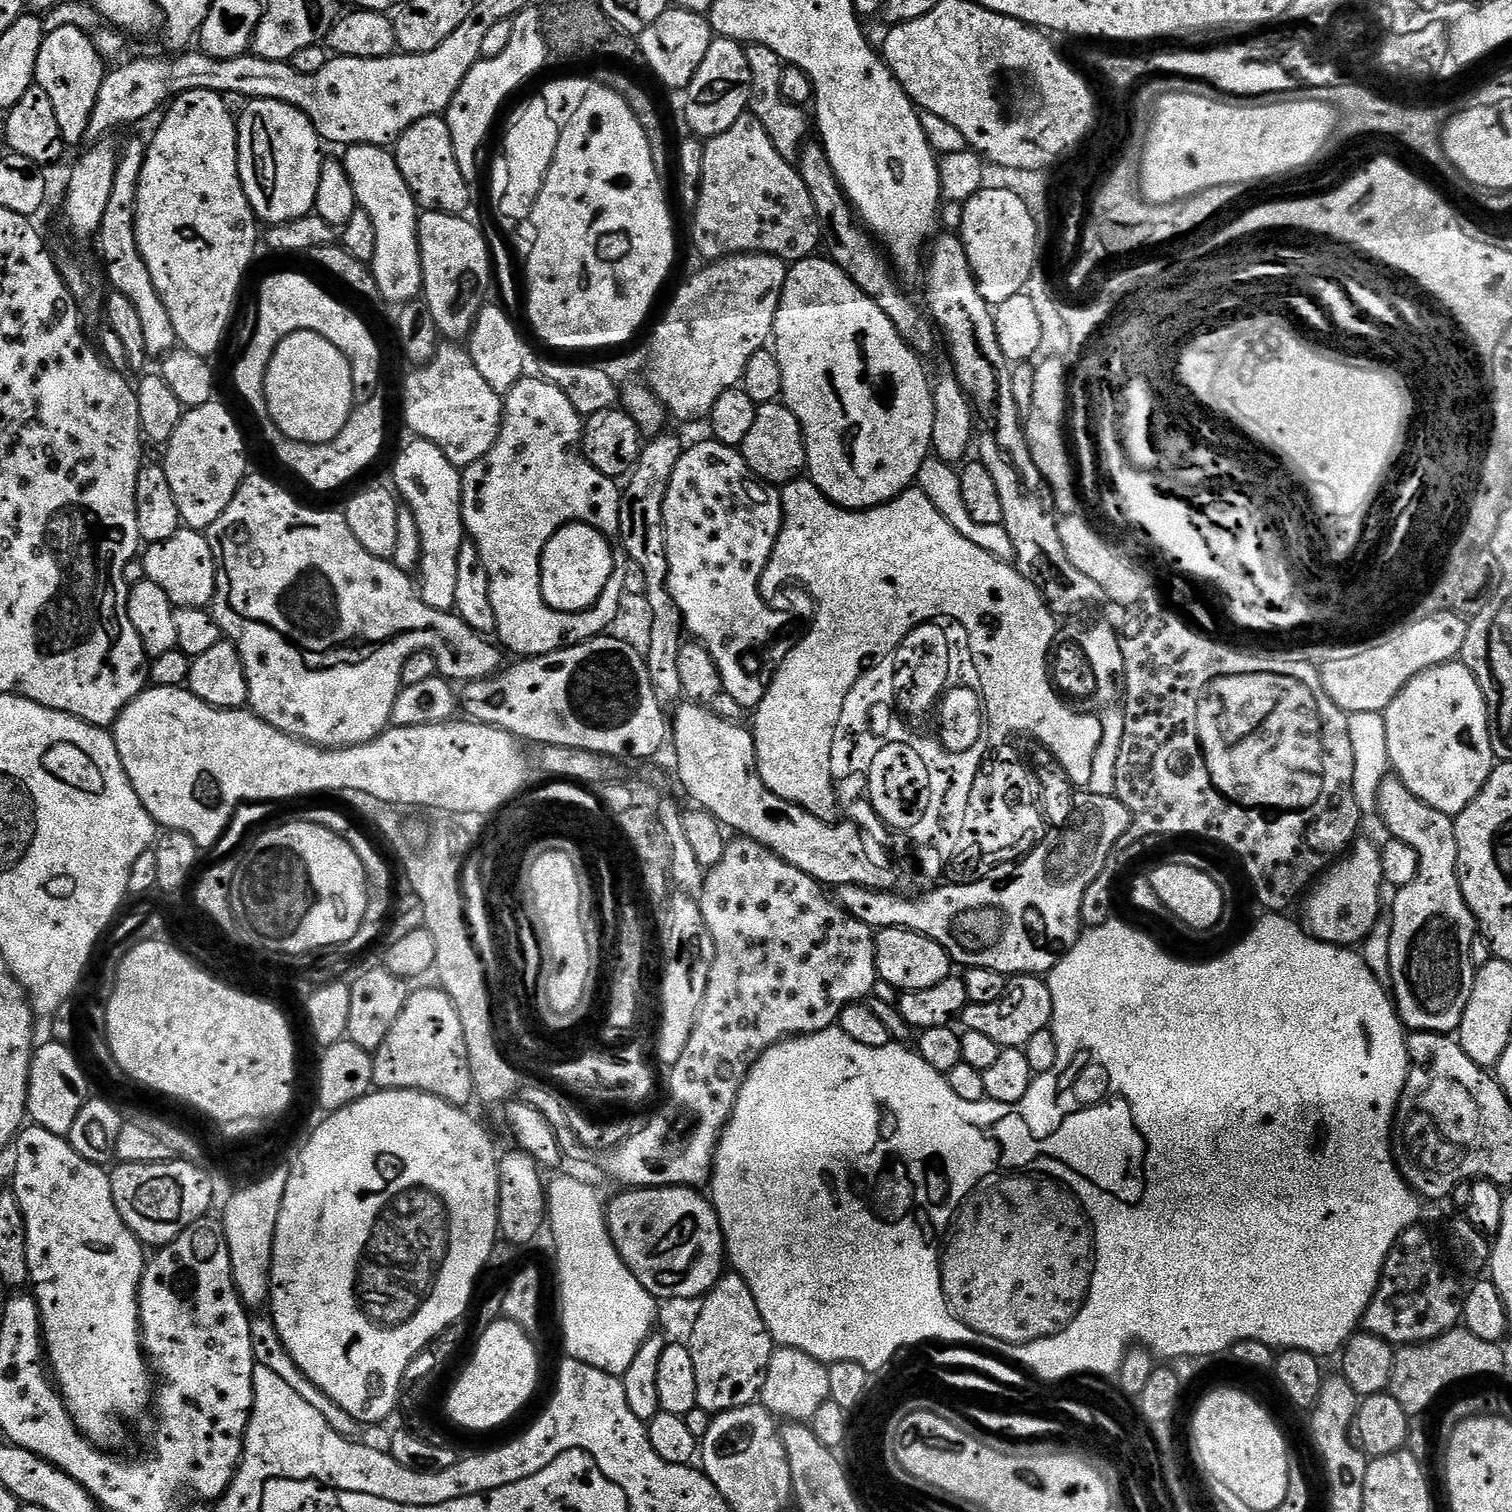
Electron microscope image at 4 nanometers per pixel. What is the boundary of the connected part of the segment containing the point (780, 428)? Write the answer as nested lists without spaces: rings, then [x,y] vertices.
[[[783,402],[762,404],[757,407],[754,426],[740,443],[738,451],[750,466],[753,474],[766,484],[783,486],[792,480],[801,479],[808,466],[804,431],[794,414]]]

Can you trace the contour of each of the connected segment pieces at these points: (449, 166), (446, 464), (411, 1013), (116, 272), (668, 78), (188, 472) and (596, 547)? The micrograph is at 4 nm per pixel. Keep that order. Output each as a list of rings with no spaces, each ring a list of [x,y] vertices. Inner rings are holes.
[[[443,115],[422,118],[414,122],[395,141],[394,155],[406,186],[416,196],[421,209],[445,212],[451,216],[467,213],[468,203],[472,200],[470,181],[462,178],[458,170],[458,158],[454,158],[454,142],[450,142],[450,130]]]
[[[412,438],[409,441],[409,444],[396,456],[396,465],[392,468],[392,480],[396,483],[395,491],[399,499],[414,514],[414,522],[418,522],[418,534],[422,538],[418,595],[426,602],[426,606],[450,612],[456,607],[454,593],[458,586],[458,554],[466,543],[460,505],[462,472],[456,465],[450,463],[446,454],[442,454],[442,450],[438,450],[438,446],[434,446],[434,442],[419,438]]]
[[[420,988],[417,992],[415,989],[409,995],[402,1014],[398,1014],[398,1022],[394,1022],[390,1034],[386,1034],[386,1042],[382,1042],[382,1046],[378,1046],[373,1055],[372,1083],[377,1089],[386,1092],[394,1092],[401,1088],[407,1092],[425,1092],[451,1104],[468,1106],[468,1103],[473,1103],[472,1068],[468,1064],[462,1022],[458,1018],[458,1010],[454,1010],[454,1002],[443,988]]]
[[[132,140],[119,153],[114,174],[114,191],[110,194],[110,203],[106,206],[106,214],[102,214],[102,226],[98,233],[100,240],[100,256],[108,263],[108,280],[115,291],[126,294],[133,306],[138,306],[138,315],[142,321],[146,350],[149,357],[163,358],[177,347],[174,334],[174,322],[170,322],[170,314],[166,314],[166,306],[162,306],[162,298],[158,298],[158,290],[154,290],[154,282],[150,282],[150,270],[146,270],[146,262],[142,262],[142,254],[138,250],[136,237],[136,203],[138,202],[138,178],[142,178],[144,165],[145,141]]]
[[[672,6],[645,32],[639,33],[640,56],[666,87],[684,90],[694,78],[698,66],[702,66],[702,58],[706,58],[706,50],[710,50],[713,38],[714,33],[707,15]]]
[[[219,402],[187,409],[184,417],[178,422],[178,430],[174,430],[163,452],[162,467],[166,470],[166,478],[170,478],[170,490],[174,490],[174,502],[178,502],[181,521],[189,528],[207,530],[211,524],[218,522],[222,510],[230,506],[238,486],[246,475],[244,436],[240,433],[235,418],[228,413],[227,406]]]
[[[568,524],[559,528],[543,548],[540,585],[544,601],[559,612],[578,613],[596,604],[613,573],[613,545],[588,524]]]

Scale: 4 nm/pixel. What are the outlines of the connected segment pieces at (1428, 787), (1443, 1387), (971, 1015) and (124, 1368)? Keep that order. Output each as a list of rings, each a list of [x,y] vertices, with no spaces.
[[[1463,662],[1434,666],[1430,670],[1426,670],[1422,674],[1415,676],[1415,678],[1396,695],[1394,702],[1390,702],[1390,706],[1384,709],[1382,715],[1386,722],[1388,763],[1394,775],[1404,783],[1406,790],[1410,790],[1410,794],[1414,794],[1414,798],[1426,802],[1426,806],[1430,806],[1434,810],[1438,810],[1442,814],[1453,818],[1459,816],[1460,812],[1466,810],[1466,806],[1470,806],[1472,799],[1482,790],[1482,786],[1490,778],[1494,767],[1490,730],[1488,729],[1488,704],[1484,700],[1482,686],[1478,686],[1478,682],[1474,678],[1472,671],[1470,671]]]
[[[1463,1326],[1451,1328],[1446,1334],[1442,1334],[1437,1340],[1427,1340],[1425,1344],[1409,1344],[1401,1347],[1396,1353],[1396,1365],[1392,1371],[1392,1383],[1390,1395],[1406,1410],[1409,1418],[1420,1418],[1424,1411],[1447,1390],[1451,1384],[1460,1384],[1471,1376],[1496,1376],[1504,1368],[1504,1352],[1500,1344],[1491,1344],[1482,1338],[1474,1338],[1468,1329]]]
[[[1019,974],[1013,975],[1009,979],[1006,990],[1002,994],[1002,998],[998,998],[998,1002],[986,1002],[985,1004],[967,1004],[964,1007],[963,1012],[958,1017],[959,1023],[964,1023],[963,1026],[967,1031],[973,1032],[974,1034],[986,1034],[986,1038],[991,1038],[994,1042],[998,1042],[998,1046],[1001,1050],[1005,1048],[1023,1048],[1024,1045],[1030,1042],[1030,1038],[1034,1038],[1034,1034],[1045,1031],[1052,1023],[1052,999],[1050,998],[1050,990],[1048,989],[1047,979],[1041,978],[1039,975],[1033,974],[1031,976],[1021,976]]]
[[[28,1126],[17,1135],[14,1141],[14,1152],[16,1148],[16,1173],[12,1176],[11,1191],[15,1193],[17,1201],[21,1206],[21,1212],[25,1218],[26,1226],[26,1246],[28,1247],[28,1261],[30,1262],[30,1288],[36,1298],[36,1304],[40,1307],[40,1328],[44,1331],[44,1346],[46,1349],[46,1360],[50,1365],[51,1375],[54,1377],[54,1383],[60,1390],[61,1396],[64,1397],[64,1405],[68,1408],[68,1413],[72,1416],[72,1421],[80,1428],[80,1433],[83,1434],[91,1442],[101,1450],[116,1450],[116,1447],[124,1440],[124,1424],[120,1420],[132,1420],[135,1416],[140,1416],[144,1411],[149,1411],[150,1405],[154,1400],[154,1373],[149,1365],[147,1355],[142,1347],[142,1337],[140,1335],[140,1279],[144,1276],[144,1265],[146,1263],[145,1245],[140,1243],[140,1239],[132,1233],[126,1226],[126,1222],[118,1214],[116,1203],[114,1202],[114,1194],[112,1193],[112,1178],[111,1175],[101,1165],[91,1164],[86,1158],[82,1158],[82,1154],[78,1154],[78,1150],[74,1150],[67,1139],[62,1136],[55,1136],[50,1134],[50,1130],[45,1128],[37,1128],[35,1126]]]

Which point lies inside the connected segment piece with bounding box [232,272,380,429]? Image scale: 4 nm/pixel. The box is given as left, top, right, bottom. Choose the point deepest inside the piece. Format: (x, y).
(289, 302)

